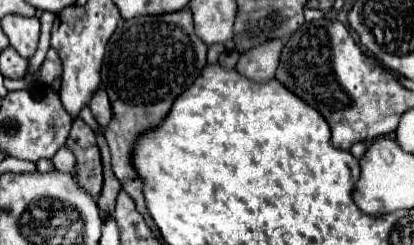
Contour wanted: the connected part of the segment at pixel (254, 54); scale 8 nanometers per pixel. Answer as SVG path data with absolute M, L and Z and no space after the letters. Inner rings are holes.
M272 39L260 47L252 47L242 53L236 69L252 81L268 81L276 75L280 63L280 51L284 47L282 39Z

